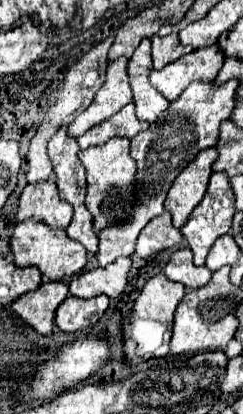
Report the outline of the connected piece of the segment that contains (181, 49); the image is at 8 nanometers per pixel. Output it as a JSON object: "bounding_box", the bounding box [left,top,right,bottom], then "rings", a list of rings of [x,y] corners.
{"bounding_box":[151,33,193,69],"rings":[[[171,33],[167,37],[153,35],[151,43],[153,43],[153,67],[155,69],[163,69],[165,65],[169,65],[169,63],[177,61],[179,57],[183,57],[183,55],[193,51],[191,45],[181,45],[179,43],[177,33]]]}

